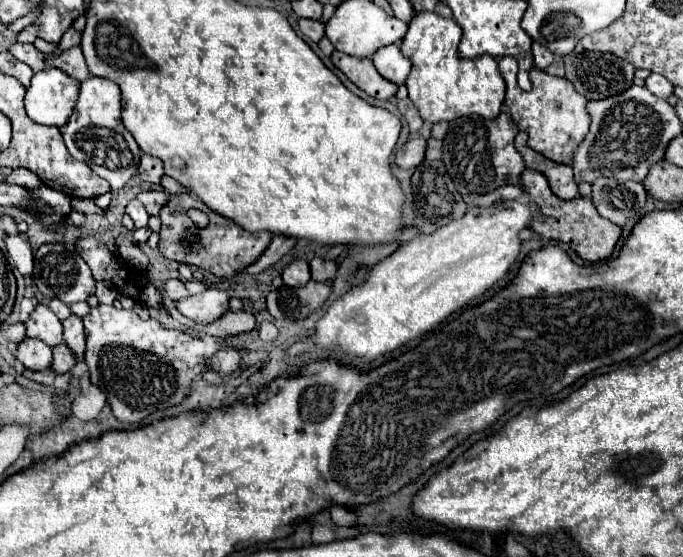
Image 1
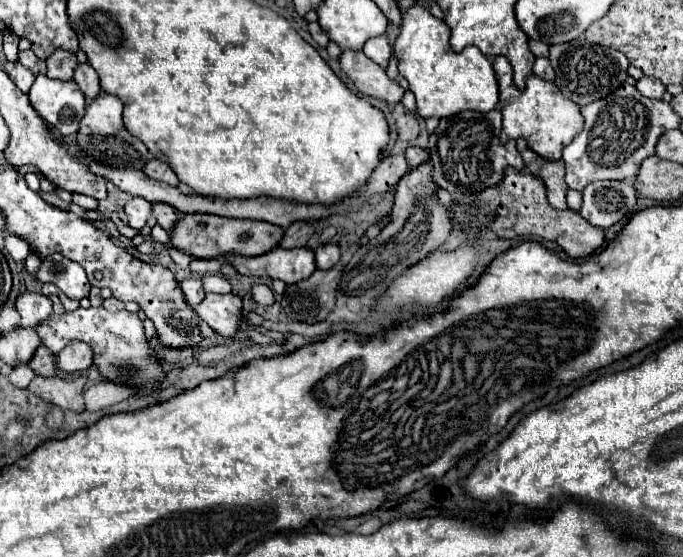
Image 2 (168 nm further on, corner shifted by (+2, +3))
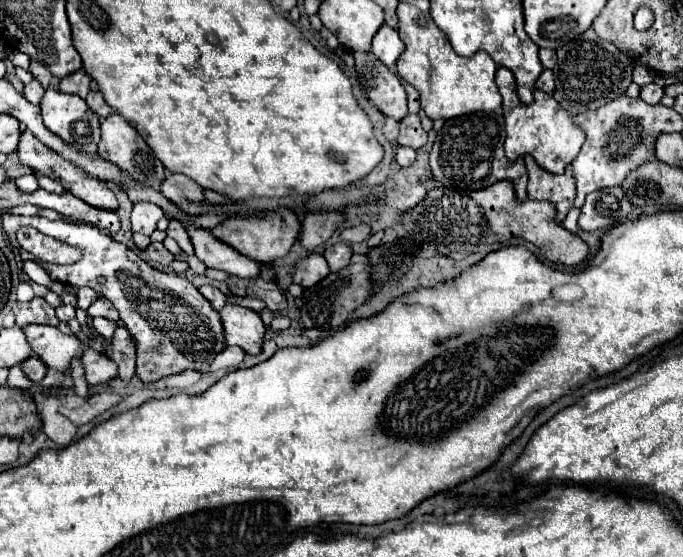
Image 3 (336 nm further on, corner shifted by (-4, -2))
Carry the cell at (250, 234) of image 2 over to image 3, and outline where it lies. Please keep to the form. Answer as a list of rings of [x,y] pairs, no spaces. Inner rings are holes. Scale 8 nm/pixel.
[[[276,210],[276,212],[268,212],[268,216],[264,216],[264,218],[262,216],[226,218],[218,226],[210,228],[210,234],[216,236],[220,242],[232,246],[240,254],[244,254],[256,262],[268,264],[268,262],[274,262],[288,254],[288,250],[292,248],[292,244],[296,242],[298,234],[300,234],[300,220],[296,218],[296,214],[292,210]]]

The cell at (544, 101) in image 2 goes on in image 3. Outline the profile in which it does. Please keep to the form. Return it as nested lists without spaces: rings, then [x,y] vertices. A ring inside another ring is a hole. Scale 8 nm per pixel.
[[[498,68],[496,72],[496,84],[500,88],[500,94],[504,98],[502,110],[504,110],[504,120],[506,120],[506,142],[504,150],[508,160],[516,160],[518,156],[530,154],[544,170],[552,174],[562,174],[564,168],[576,158],[580,152],[586,134],[582,128],[574,122],[574,116],[566,112],[550,94],[544,94],[542,90],[534,90],[534,102],[532,104],[522,104],[516,94],[516,80],[514,74],[508,68]]]

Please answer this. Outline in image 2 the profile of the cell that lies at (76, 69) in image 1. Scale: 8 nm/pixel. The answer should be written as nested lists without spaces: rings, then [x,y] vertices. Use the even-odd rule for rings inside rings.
[[[78,65],[76,73],[74,73],[74,81],[78,83],[80,91],[86,95],[88,101],[96,99],[100,95],[100,87],[98,87],[98,73],[88,65]]]

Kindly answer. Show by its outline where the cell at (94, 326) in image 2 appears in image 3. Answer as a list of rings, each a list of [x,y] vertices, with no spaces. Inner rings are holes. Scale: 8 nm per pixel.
[[[30,324],[24,328],[28,342],[32,344],[34,354],[44,360],[48,368],[70,370],[74,358],[80,358],[84,344],[76,334],[62,334],[58,326],[38,326]]]

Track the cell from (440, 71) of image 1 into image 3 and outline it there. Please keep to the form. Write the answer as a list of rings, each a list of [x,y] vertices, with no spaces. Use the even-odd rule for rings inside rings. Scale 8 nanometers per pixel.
[[[408,2],[398,4],[398,20],[398,32],[402,42],[406,44],[406,50],[400,54],[396,64],[398,76],[420,92],[420,106],[428,118],[448,120],[480,110],[494,112],[502,106],[502,96],[494,82],[498,66],[486,52],[476,52],[470,58],[458,56],[452,50],[448,38],[436,28],[434,20]]]

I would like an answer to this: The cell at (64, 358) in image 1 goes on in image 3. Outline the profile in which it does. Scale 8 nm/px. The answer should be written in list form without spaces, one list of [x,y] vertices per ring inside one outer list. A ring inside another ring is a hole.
[[[38,356],[28,358],[28,360],[22,364],[22,370],[24,370],[24,374],[26,374],[32,382],[40,382],[40,380],[46,376],[46,364],[44,364]]]

